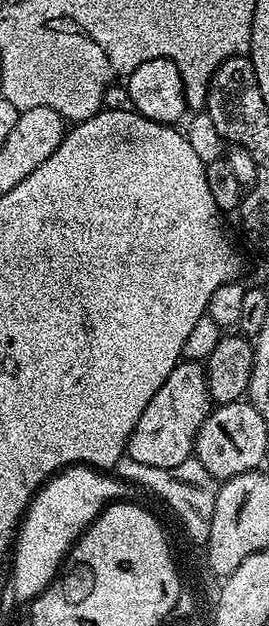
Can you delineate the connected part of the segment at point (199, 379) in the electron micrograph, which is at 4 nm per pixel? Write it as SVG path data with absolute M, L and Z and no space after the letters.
M181 360L166 376L162 388L154 392L154 400L146 404L146 412L138 416L134 432L128 441L127 457L138 464L154 465L155 468L172 469L191 459L196 445L196 433L208 419L214 403L208 397L208 381L204 375L204 362Z

